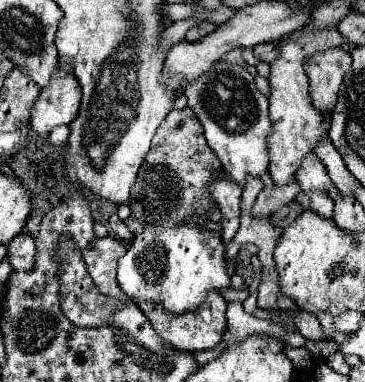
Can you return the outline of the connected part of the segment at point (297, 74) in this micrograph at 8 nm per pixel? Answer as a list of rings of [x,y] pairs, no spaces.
[[[324,28],[316,32],[308,32],[306,36],[300,36],[296,40],[288,40],[280,48],[280,56],[270,64],[270,120],[274,122],[274,132],[268,140],[270,146],[270,176],[274,180],[274,186],[286,186],[296,170],[300,168],[300,162],[304,156],[314,154],[316,144],[324,138],[324,128],[322,128],[322,116],[320,112],[314,110],[310,94],[308,94],[308,78],[304,64],[310,56],[316,52],[324,52],[328,48],[344,46],[346,40],[340,36],[336,28]]]

